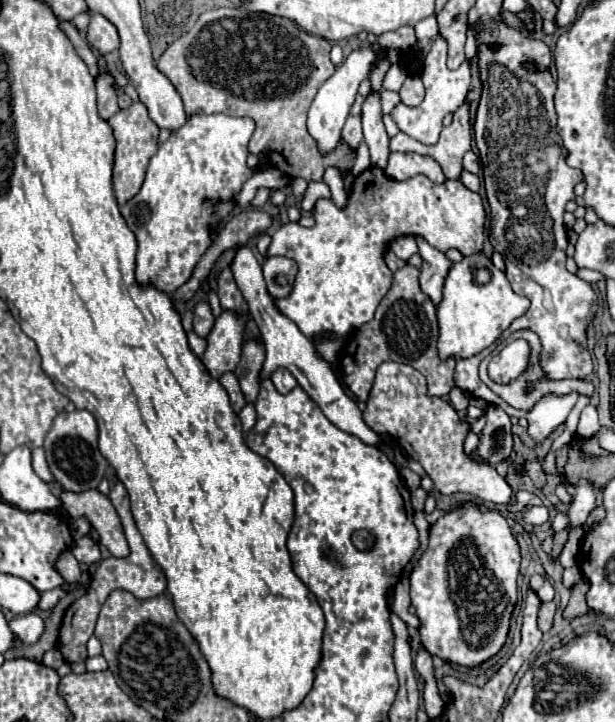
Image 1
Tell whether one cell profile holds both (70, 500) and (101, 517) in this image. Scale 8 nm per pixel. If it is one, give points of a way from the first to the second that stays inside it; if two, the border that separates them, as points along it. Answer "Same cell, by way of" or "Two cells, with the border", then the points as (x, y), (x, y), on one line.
Same cell, by way of (103, 513)

